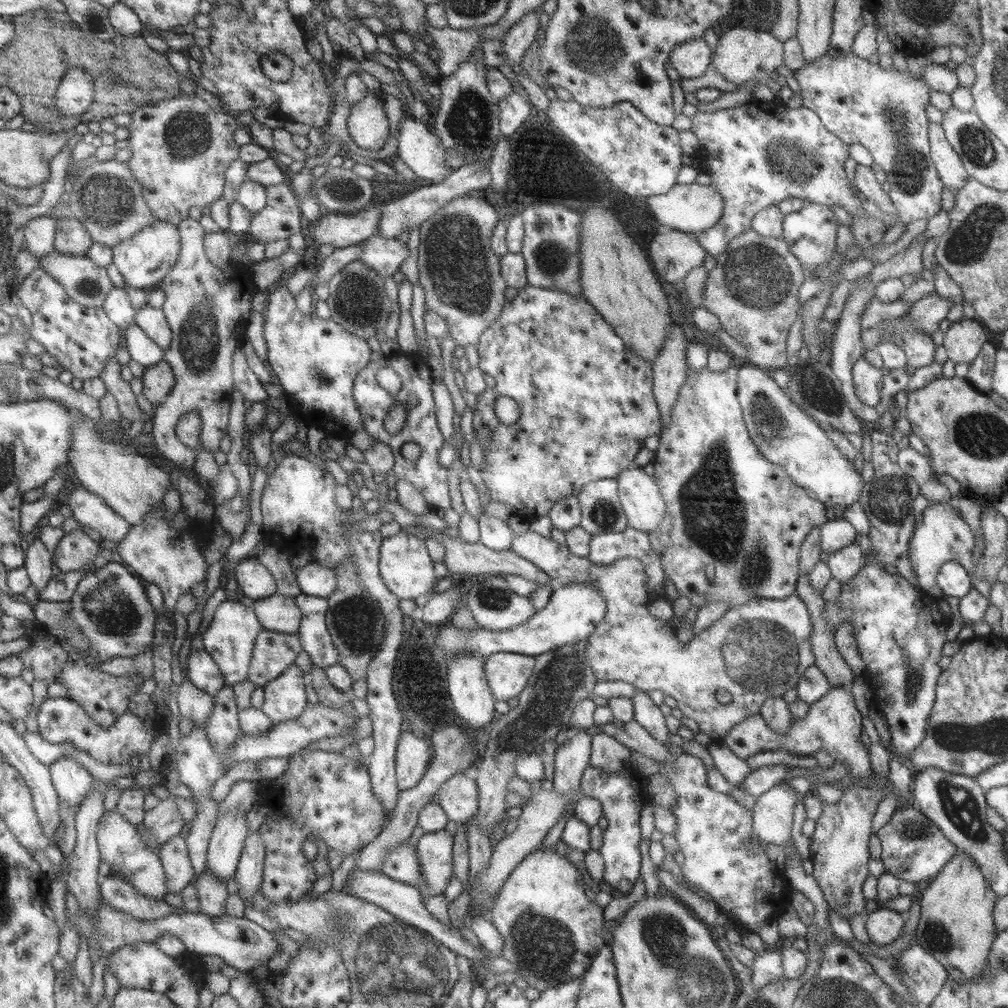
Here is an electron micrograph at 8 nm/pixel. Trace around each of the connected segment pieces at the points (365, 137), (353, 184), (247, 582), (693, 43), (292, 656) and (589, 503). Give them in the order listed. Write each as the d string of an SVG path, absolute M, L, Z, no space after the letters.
M366 89L366 95L351 107L351 114L347 118L347 128L354 143L363 150L373 152L384 146L389 136L389 124L383 120L386 113L378 93Z
M328 168L313 182L318 201L332 212L358 215L369 205L374 180L364 180L345 168Z
M256 556L240 561L234 575L240 585L240 592L254 601L269 598L278 592L277 582L270 572L270 567Z
M701 36L675 45L668 54L668 62L681 79L690 79L708 69L711 57L712 50Z
M264 629L255 641L248 679L264 687L294 666L297 656L303 651L300 634L283 634Z
M601 479L588 482L582 486L581 492L575 494L580 506L579 526L590 535L603 532L621 532L627 524L625 513L618 497L618 486L615 479Z

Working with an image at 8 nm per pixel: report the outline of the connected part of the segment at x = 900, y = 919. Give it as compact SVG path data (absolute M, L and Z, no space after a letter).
M877 908L866 915L866 933L872 943L891 944L903 930L905 915L890 908Z

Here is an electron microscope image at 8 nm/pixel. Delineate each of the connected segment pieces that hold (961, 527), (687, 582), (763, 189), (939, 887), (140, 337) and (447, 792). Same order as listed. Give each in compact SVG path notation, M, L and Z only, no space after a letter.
M949 502L928 504L922 512L920 522L913 524L911 538L906 544L906 555L911 571L915 573L919 590L932 601L942 599L943 594L937 587L935 576L939 567L948 560L958 562L967 571L967 575L971 576L971 562L973 562L971 548L973 545L973 534L969 526L961 519L955 505Z
M731 365L719 372L711 372L711 370L707 370L706 366L697 370L687 366L685 382L679 388L676 401L673 403L669 424L666 428L661 429L658 447L654 451L654 457L651 460L654 466L652 477L658 486L662 499L665 501L666 513L658 526L647 532L647 536L652 549L659 557L661 569L664 571L664 575L669 578L669 582L673 584L673 588L681 596L687 597L690 604L699 610L701 610L703 604L709 604L709 602L727 602L730 609L747 604L749 599L753 597L783 600L783 598L794 594L794 587L799 576L798 558L801 543L811 527L821 526L827 521L825 518L827 507L823 506L817 499L807 497L803 488L793 483L784 473L783 468L769 462L750 439L742 419L742 408L736 399L737 370L736 367Z
M773 99L763 102L752 100L737 108L727 108L711 114L697 111L691 118L690 132L693 132L702 148L700 163L711 180L710 185L723 197L723 212L719 220L713 227L695 236L703 251L714 259L727 249L731 239L747 232L752 218L759 210L778 205L788 196L825 206L839 204L848 214L866 213L861 207L862 198L851 190L844 172L848 146L828 132L819 118L803 106L793 110L778 99Z
M958 850L921 893L920 917L914 931L916 943L943 965L953 981L962 983L982 975L991 941L997 934L992 917L997 899L979 867Z
M137 323L127 327L125 338L131 358L139 364L148 367L164 359L164 348L161 348Z
M456 772L436 792L437 803L451 822L461 824L474 818L478 807L478 788L469 773Z

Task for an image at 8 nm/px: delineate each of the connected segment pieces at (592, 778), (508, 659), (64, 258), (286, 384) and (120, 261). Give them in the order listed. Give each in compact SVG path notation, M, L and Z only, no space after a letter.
M588 767L580 778L580 794L594 798L601 805L602 816L606 825L603 831L602 845L598 853L603 860L603 876L609 886L623 894L633 886L640 870L639 811L641 805L635 802L635 790L630 783L630 767L619 772L609 772L599 767Z
M505 652L485 658L485 678L493 698L496 701L515 698L525 688L534 670L534 663L535 657Z
M56 251L40 258L42 267L59 281L67 294L84 307L103 307L108 292L114 287L105 267L99 266L88 255L77 256Z
M281 281L271 287L263 312L263 335L267 344L266 362L280 380L291 414L299 418L305 426L322 429L327 437L342 437L350 440L355 430L362 430L364 425L358 400L355 398L355 381L374 353L367 341L344 329L338 322L327 322L319 315L303 314L297 306L297 298Z
M158 220L151 227L147 227L141 233L135 234L115 247L114 266L118 269L125 280L125 286L133 288L149 288L155 284L162 284L162 280L178 264L182 253L182 235L179 228L170 222Z

